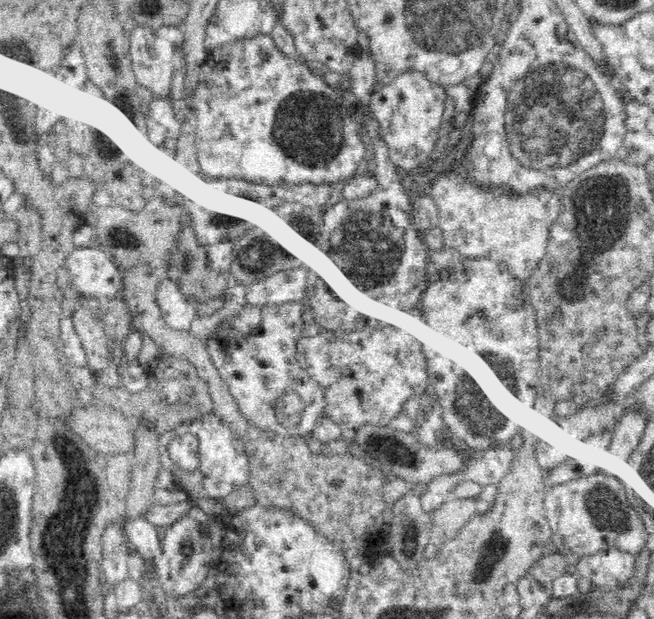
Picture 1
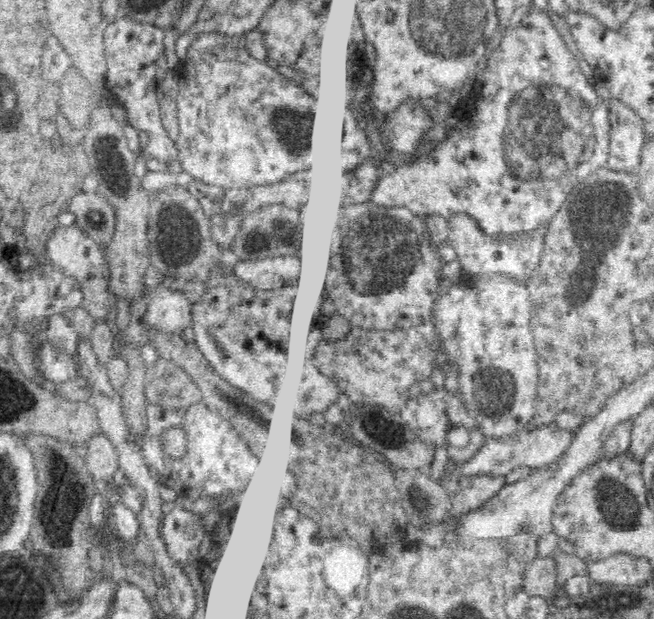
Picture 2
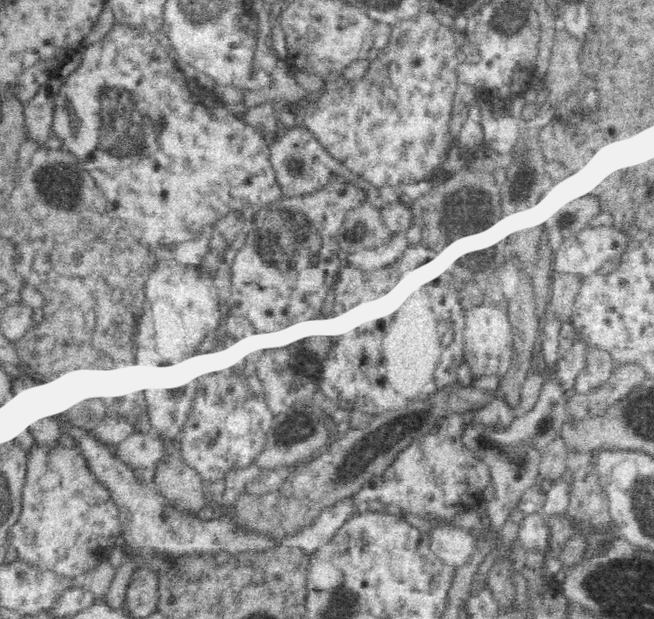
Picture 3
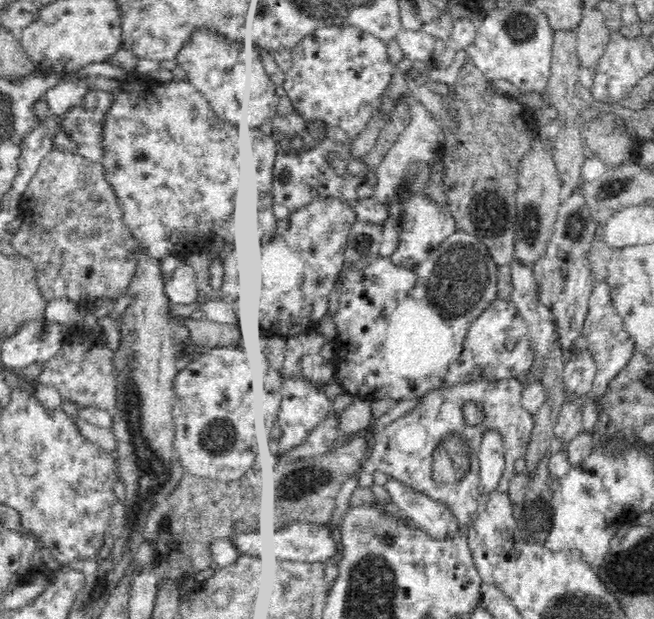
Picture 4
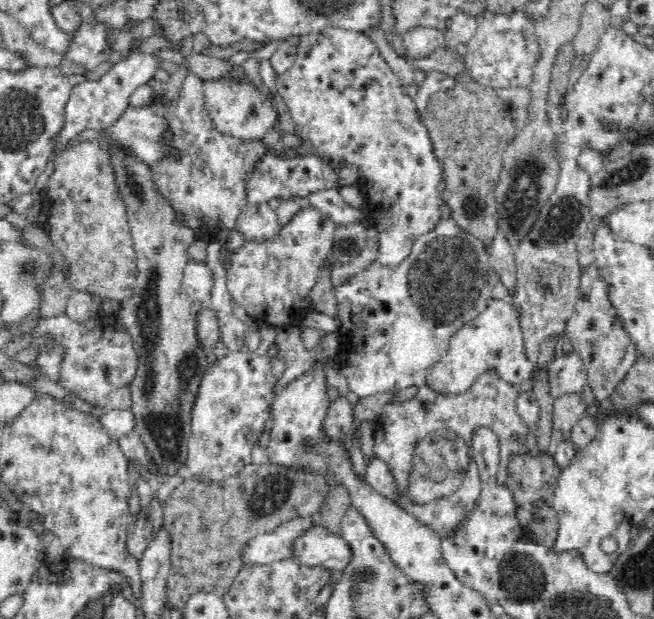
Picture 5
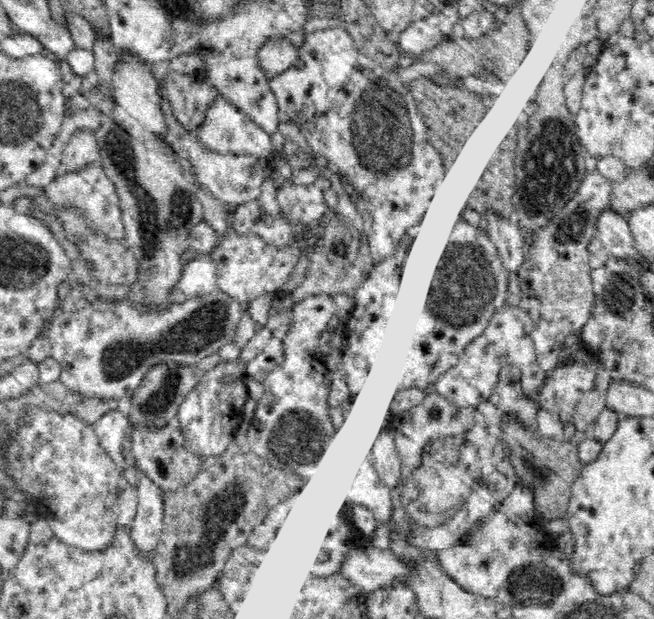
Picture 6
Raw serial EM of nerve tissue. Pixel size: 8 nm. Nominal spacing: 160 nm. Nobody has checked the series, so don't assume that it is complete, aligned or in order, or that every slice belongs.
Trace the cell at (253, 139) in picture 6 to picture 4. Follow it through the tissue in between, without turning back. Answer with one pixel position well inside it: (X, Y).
(228, 72)

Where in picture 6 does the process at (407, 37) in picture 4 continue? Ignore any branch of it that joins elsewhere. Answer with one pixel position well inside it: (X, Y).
(423, 36)

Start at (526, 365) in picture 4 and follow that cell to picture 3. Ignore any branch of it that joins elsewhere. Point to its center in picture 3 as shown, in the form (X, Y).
(488, 341)

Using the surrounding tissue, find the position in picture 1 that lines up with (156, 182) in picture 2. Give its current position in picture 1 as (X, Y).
(161, 193)

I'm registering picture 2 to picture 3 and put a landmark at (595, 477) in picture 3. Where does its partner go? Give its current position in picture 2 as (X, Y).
(49, 464)

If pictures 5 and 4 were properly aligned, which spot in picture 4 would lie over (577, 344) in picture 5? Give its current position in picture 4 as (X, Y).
(588, 344)

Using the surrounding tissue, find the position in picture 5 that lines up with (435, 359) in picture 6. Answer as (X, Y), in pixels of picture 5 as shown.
(423, 352)

